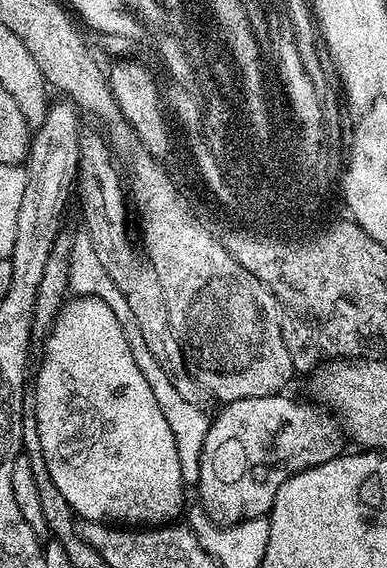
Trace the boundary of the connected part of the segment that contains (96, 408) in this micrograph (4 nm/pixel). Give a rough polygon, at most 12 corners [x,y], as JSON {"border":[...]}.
{"border":[[70,297],[31,414],[78,519],[177,520],[175,436],[118,311]]}

